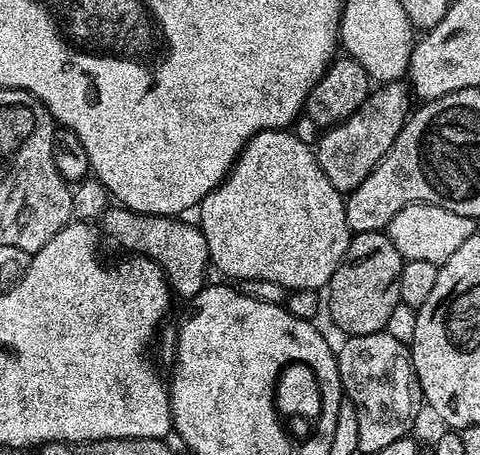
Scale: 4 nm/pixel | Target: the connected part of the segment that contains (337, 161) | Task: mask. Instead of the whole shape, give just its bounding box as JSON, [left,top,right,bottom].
[313,84,413,195]

